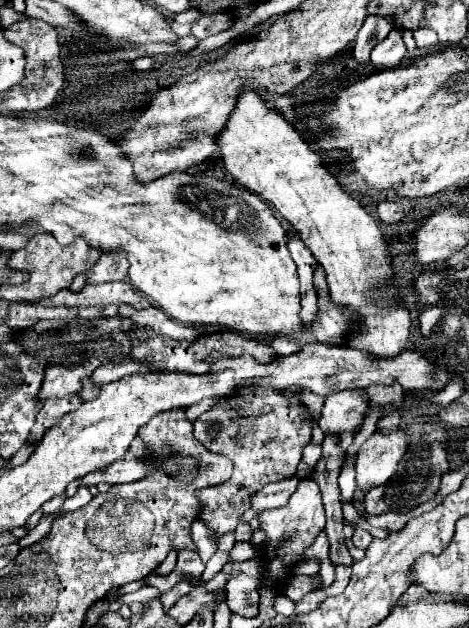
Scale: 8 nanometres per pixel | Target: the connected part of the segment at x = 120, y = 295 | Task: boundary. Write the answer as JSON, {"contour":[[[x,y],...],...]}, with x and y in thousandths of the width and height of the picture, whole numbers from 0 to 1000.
{"contour":[[[275,428],[269,446],[215,451],[209,454],[183,454],[181,459],[177,459],[173,465],[164,465],[164,468],[156,468],[156,465],[147,465],[147,462],[130,462],[122,471],[100,475],[100,478],[87,478],[83,484],[92,484],[92,487],[228,487],[228,484],[271,484],[271,487],[279,487],[279,490],[288,490],[288,494],[305,494],[305,490],[318,490],[322,486],[339,489],[326,484],[326,478],[322,478],[318,471],[309,471],[305,465],[296,465],[296,462],[279,452]]]}

